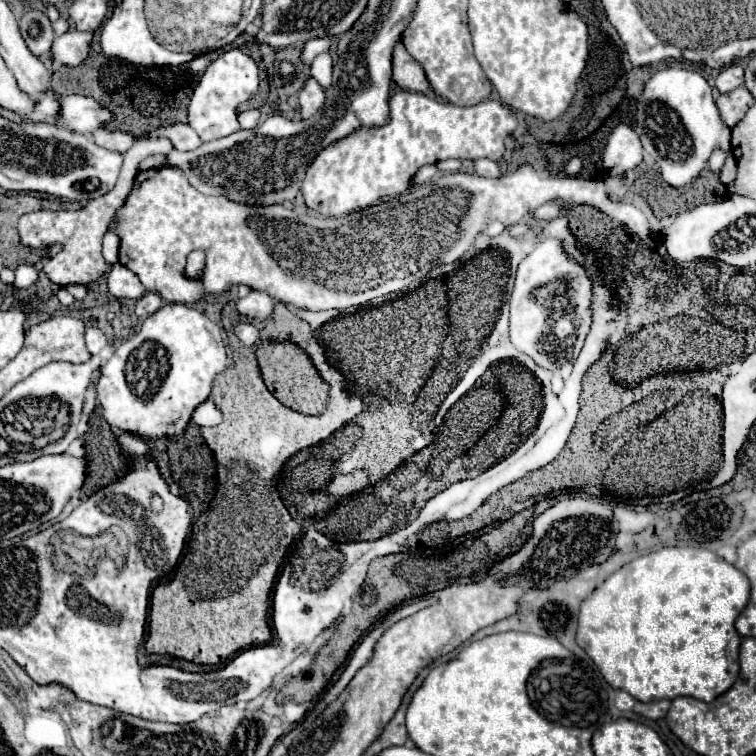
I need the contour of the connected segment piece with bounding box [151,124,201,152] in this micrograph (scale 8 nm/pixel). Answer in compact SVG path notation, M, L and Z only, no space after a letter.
M175 124L175 126L167 126L167 128L159 128L151 134L153 136L167 136L171 138L173 146L181 152L185 150L195 150L201 146L201 138L195 134L195 130L189 124Z

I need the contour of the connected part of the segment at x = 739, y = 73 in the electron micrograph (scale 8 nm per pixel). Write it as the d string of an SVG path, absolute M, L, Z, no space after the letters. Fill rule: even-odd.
M731 64L731 66L723 68L721 74L717 76L715 86L717 86L717 90L719 90L721 94L731 92L731 90L743 86L743 66L741 66L741 64Z

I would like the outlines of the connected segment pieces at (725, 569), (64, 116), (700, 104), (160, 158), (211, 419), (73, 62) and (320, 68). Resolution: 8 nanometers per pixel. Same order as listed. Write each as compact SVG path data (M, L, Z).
M673 546L673 548L661 548L655 552L649 552L645 556L635 558L633 562L625 564L619 568L615 574L611 574L599 588L593 590L589 598L583 600L581 604L581 614L579 614L579 628L577 628L577 644L591 656L595 666L601 670L603 678L613 686L629 692L641 702L651 702L651 700L673 700L677 696L691 696L703 702L713 702L717 696L727 692L733 682L739 676L739 646L741 646L741 636L735 630L735 620L743 612L743 608L749 602L749 578L737 570L733 564L725 562L721 556L707 548L691 548L691 546Z
M59 96L59 104L61 110L55 124L79 134L93 132L111 120L111 112L89 96Z
M665 68L653 74L637 104L635 122L643 148L659 162L661 178L673 188L695 182L715 148L723 152L731 150L731 128L719 116L711 86L693 70Z
M153 154L153 156L147 156L141 164L139 164L139 170L149 170L149 168L161 168L167 164L167 156L165 154Z
M205 400L193 414L193 422L199 426L217 426L221 422L221 410L213 400Z
M69 30L53 42L53 60L63 66L79 66L87 56L93 42L93 32Z
M323 52L311 64L311 76L321 84L323 90L329 90L331 86L331 62L329 60L331 60L329 52Z

